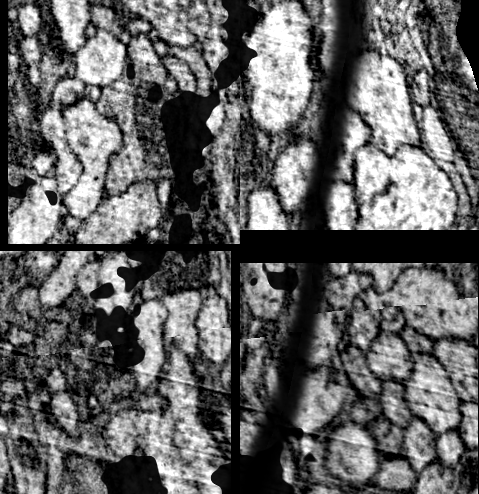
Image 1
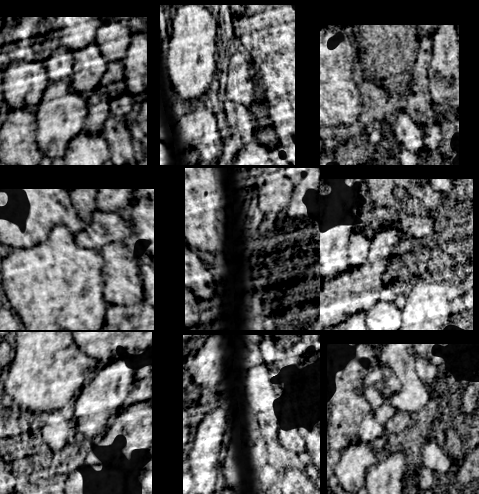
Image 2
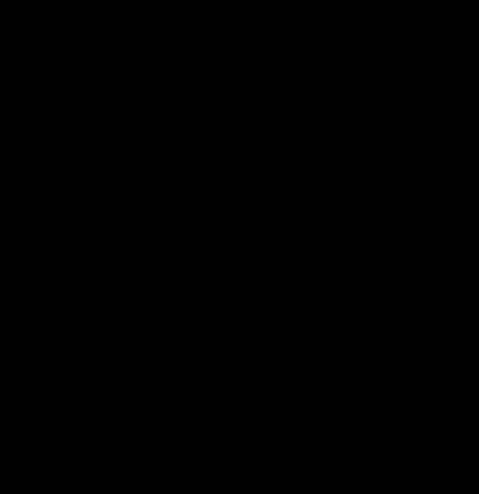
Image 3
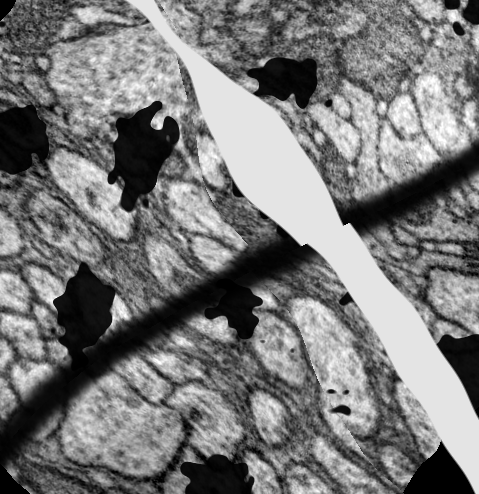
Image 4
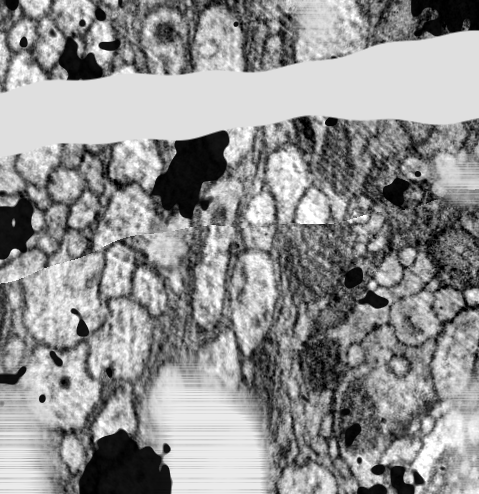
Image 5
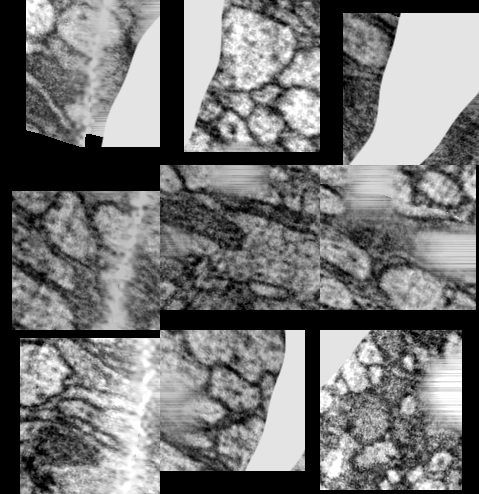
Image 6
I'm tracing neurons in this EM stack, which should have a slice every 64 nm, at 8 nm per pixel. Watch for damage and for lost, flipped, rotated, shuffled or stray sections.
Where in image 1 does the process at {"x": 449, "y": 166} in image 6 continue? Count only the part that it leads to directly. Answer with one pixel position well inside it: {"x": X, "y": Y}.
{"x": 386, "y": 432}

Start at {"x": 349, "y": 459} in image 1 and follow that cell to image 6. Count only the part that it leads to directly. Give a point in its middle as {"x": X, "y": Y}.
{"x": 440, "y": 188}

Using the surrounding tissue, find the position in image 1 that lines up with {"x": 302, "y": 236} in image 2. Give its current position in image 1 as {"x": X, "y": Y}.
{"x": 179, "y": 277}

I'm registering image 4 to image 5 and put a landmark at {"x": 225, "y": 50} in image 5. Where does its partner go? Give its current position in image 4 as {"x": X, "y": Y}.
{"x": 100, "y": 191}

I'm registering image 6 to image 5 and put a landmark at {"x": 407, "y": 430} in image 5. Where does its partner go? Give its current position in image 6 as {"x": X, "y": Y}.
{"x": 42, "y": 487}

